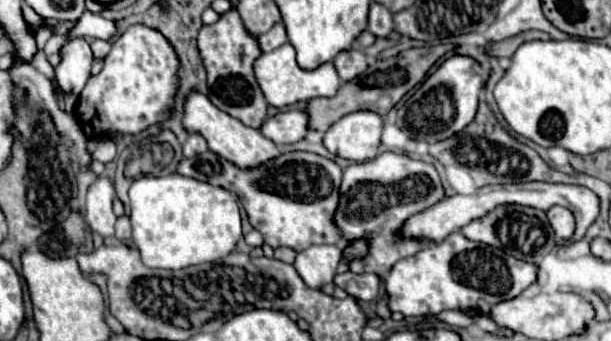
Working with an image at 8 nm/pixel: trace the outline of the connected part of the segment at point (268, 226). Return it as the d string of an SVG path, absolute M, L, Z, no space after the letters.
M207 151L191 159L183 157L177 173L237 193L249 215L249 223L273 249L289 247L299 253L309 245L341 243L343 235L339 235L339 227L335 227L335 219L331 219L339 205L341 167L331 159L307 151L293 151L283 153L257 169L239 169L213 151Z

